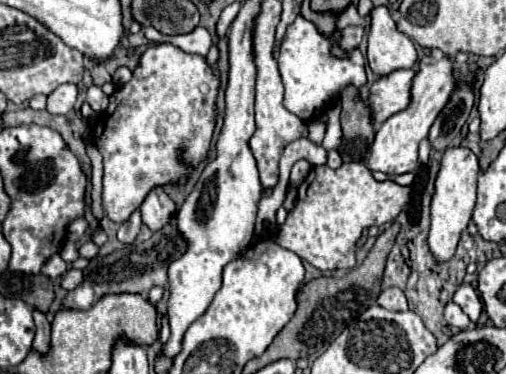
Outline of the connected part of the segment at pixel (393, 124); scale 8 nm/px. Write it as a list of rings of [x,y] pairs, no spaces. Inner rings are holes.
[[[426,55],[420,59],[420,69],[414,75],[412,81],[412,99],[410,105],[388,117],[382,125],[380,131],[376,131],[374,139],[374,149],[368,159],[368,169],[370,171],[384,171],[386,175],[394,173],[406,173],[414,171],[418,165],[418,145],[422,139],[428,137],[428,131],[438,117],[438,113],[444,109],[444,105],[450,101],[450,95],[454,93],[458,81],[454,77],[454,61],[450,57],[434,59],[432,55]]]

